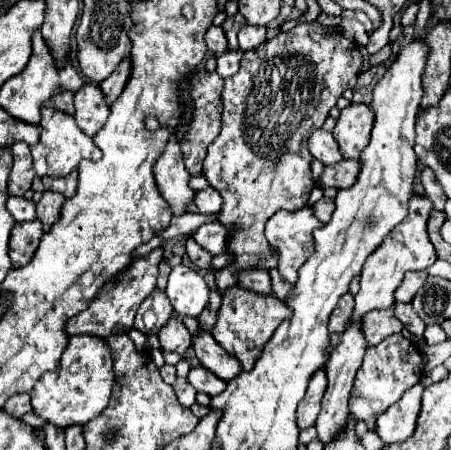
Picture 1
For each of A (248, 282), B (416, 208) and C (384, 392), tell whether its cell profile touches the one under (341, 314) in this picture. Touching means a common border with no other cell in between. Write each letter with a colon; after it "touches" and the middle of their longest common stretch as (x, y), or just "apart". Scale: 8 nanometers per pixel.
A: apart
B: touches (353, 309)
C: apart

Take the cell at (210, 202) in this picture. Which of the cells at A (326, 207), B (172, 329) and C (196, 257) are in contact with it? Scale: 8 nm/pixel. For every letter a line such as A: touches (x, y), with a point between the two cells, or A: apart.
A: apart
B: apart
C: apart

